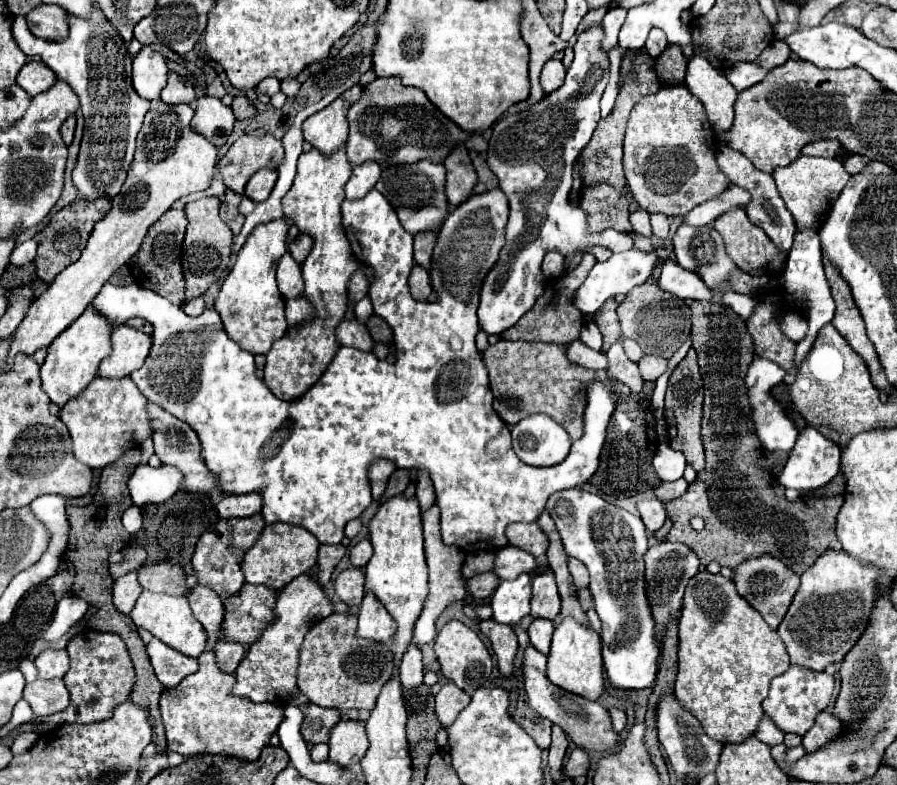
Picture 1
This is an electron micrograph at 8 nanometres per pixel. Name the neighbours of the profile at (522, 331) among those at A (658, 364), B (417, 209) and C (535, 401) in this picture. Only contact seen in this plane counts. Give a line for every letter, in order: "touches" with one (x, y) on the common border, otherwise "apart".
A: apart
B: apart
C: touches (535, 340)

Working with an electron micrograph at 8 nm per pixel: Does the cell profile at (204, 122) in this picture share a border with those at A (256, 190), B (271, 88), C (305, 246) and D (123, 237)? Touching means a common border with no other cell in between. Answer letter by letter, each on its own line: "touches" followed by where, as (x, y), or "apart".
A: apart
B: apart
C: apart
D: touches (200, 133)

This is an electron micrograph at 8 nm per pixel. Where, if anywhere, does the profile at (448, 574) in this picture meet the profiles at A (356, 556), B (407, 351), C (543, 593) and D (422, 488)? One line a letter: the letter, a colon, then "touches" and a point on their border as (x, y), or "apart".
A: apart
B: touches (440, 531)
C: apart
D: touches (428, 507)

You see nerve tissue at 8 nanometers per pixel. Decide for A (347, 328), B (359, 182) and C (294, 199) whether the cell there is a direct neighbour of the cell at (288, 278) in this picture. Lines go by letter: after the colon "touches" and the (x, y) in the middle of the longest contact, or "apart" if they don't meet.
A: apart
B: apart
C: touches (303, 279)

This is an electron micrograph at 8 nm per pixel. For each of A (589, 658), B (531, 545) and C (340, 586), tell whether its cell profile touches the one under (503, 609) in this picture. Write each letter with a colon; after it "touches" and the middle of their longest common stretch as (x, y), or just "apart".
A: apart
B: apart
C: apart

